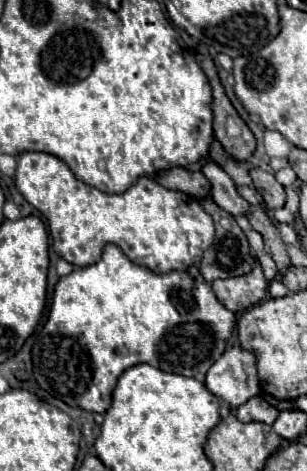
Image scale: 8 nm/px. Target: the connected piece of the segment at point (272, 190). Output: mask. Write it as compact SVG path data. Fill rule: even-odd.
M255 167L255 169L249 169L249 175L251 175L251 179L253 179L255 189L261 193L267 209L273 211L273 209L279 209L279 207L285 205L285 197L287 197L287 195L285 195L285 189L283 189L283 185L275 179L273 173L267 173L267 171Z

